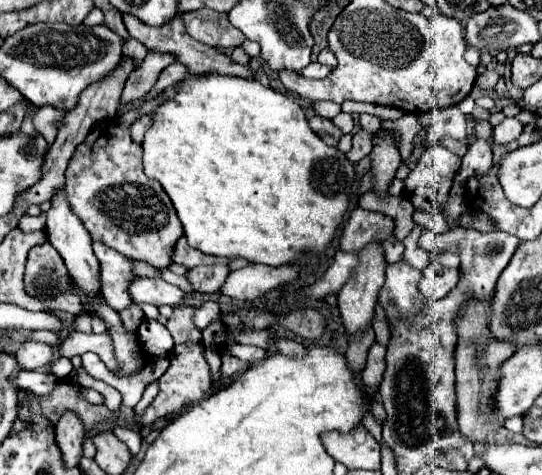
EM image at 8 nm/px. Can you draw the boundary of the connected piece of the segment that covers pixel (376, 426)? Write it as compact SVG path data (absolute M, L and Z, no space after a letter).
M370 410L364 413L362 422L366 429L377 441L380 441L380 445L382 445L382 425L374 419Z

